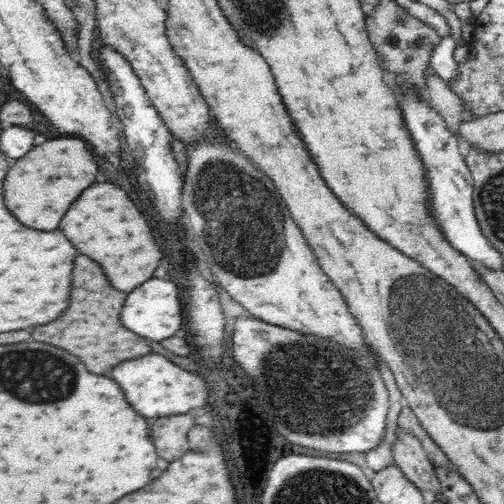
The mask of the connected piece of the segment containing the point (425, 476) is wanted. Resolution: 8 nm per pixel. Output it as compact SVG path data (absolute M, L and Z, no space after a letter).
M401 430L397 434L398 439L392 448L396 466L422 493L432 491L436 495L441 494L442 487L436 470L428 460L428 454L420 445L420 440Z

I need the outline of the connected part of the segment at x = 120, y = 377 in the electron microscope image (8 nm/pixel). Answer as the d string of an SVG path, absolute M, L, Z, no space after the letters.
M150 354L132 362L122 362L120 366L116 366L116 370L112 370L112 378L124 388L124 394L132 408L146 418L188 414L195 408L202 408L208 402L209 390L204 372L188 372L160 354Z

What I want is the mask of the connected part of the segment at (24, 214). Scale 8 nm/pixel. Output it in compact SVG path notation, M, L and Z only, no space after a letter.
M76 136L51 138L15 160L16 164L10 168L4 184L6 206L24 226L34 230L58 228L60 218L66 214L72 202L88 186L92 186L98 176L94 152L84 139Z

